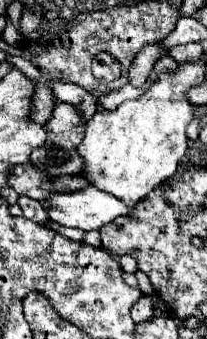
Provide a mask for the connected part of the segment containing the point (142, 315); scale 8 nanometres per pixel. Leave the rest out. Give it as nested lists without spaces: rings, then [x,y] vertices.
[[[142,295],[142,297],[132,305],[132,319],[134,319],[134,323],[142,323],[142,321],[150,319],[150,317],[152,317],[152,311],[154,311],[152,297]]]

